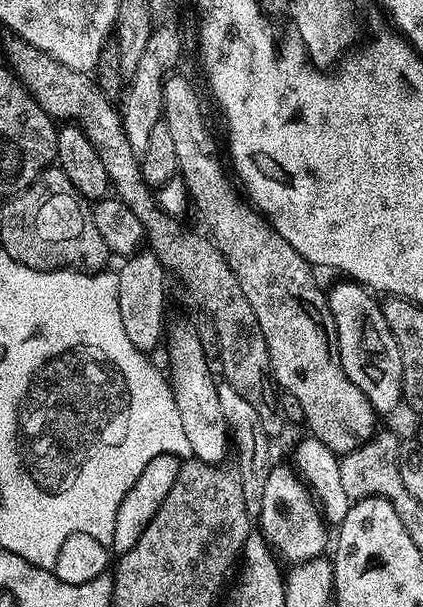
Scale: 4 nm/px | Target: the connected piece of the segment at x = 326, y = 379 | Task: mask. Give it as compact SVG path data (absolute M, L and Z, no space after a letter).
M168 75L163 81L162 120L169 127L177 150L178 176L185 183L193 209L203 216L206 232L221 251L225 263L229 263L237 283L241 283L241 292L249 299L257 323L261 323L274 384L299 404L311 428L308 429L310 436L338 455L353 451L377 432L377 414L341 367L337 331L327 306L327 294L322 288L319 290L307 260L277 235L262 213L243 203L227 186L215 139L203 119L199 93L189 78L175 76Z

